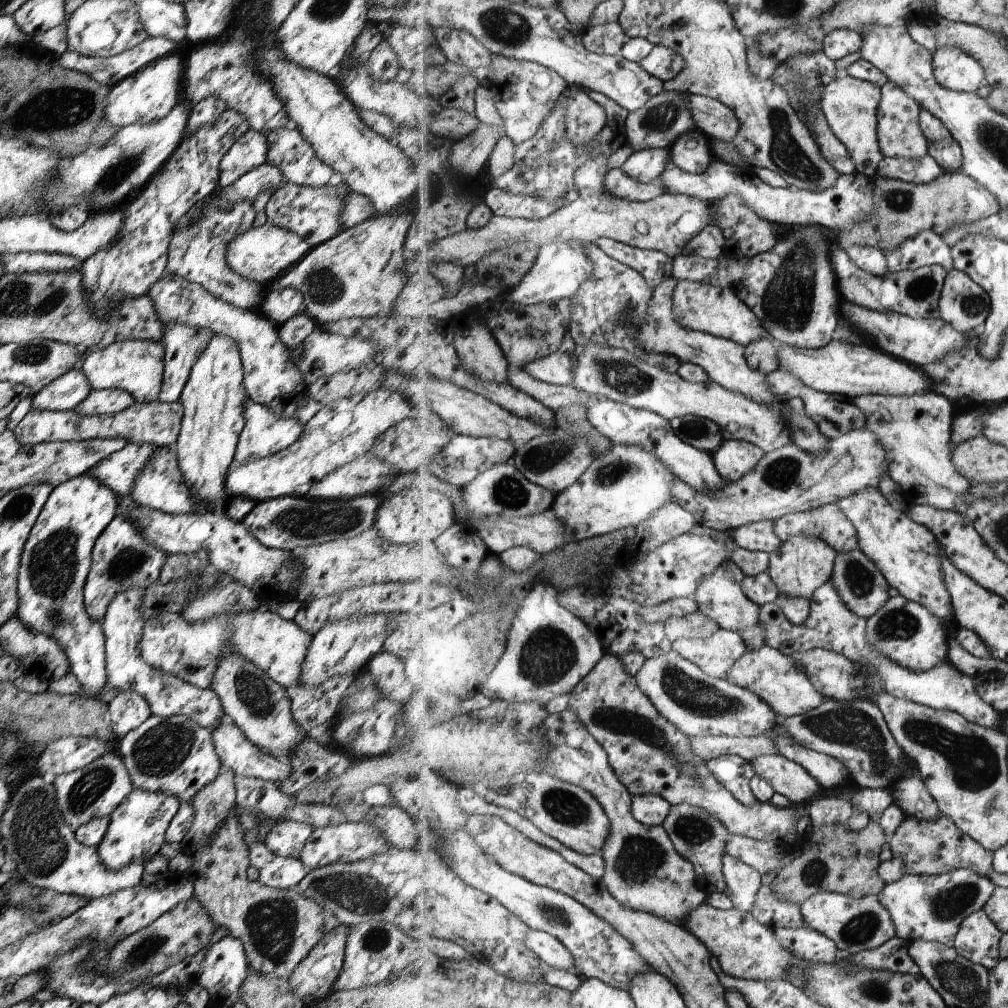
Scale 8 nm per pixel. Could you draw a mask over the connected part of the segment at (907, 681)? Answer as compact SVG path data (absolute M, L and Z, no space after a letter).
M825 583L817 589L810 600L810 617L802 624L793 624L775 603L762 606L762 625L768 634L768 645L783 651L787 655L806 653L813 649L834 650L854 660L858 667L869 668L881 677L887 693L900 699L907 699L936 709L947 709L961 713L969 722L986 727L1002 728L1003 718L991 703L985 702L978 693L976 678L970 677L947 661L925 672L904 667L874 646L866 642L866 618L853 614L839 598L836 588Z

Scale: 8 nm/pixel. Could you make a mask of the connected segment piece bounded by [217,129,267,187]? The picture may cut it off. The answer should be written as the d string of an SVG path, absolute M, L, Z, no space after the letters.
M249 129L227 149L218 164L217 187L227 186L257 165L266 162L264 133Z

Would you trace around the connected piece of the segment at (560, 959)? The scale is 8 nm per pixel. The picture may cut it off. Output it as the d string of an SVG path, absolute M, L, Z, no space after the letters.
M533 929L526 938L526 943L547 966L575 972L576 960L571 951L558 938L555 938L555 935Z

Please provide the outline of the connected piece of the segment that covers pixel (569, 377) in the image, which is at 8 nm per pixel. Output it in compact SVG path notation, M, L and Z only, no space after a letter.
M568 334L557 351L543 358L536 358L524 368L539 380L556 385L571 385L578 366L576 350L575 340Z

